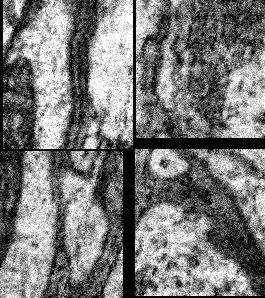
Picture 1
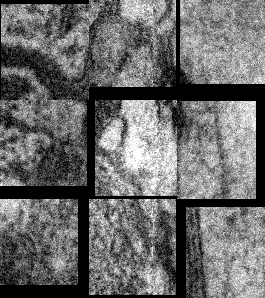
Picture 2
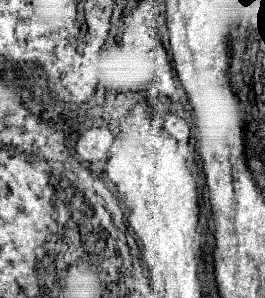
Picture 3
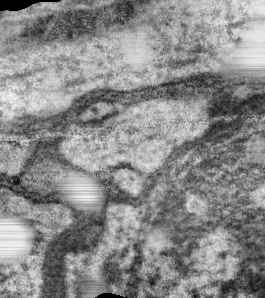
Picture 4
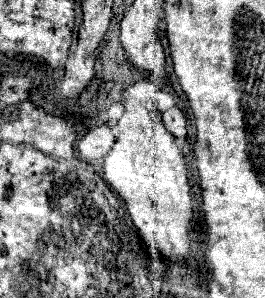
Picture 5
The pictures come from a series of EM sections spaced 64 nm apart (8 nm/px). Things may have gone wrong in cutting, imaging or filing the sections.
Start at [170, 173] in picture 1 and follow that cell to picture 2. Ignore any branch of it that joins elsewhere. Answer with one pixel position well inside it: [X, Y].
[110, 140]

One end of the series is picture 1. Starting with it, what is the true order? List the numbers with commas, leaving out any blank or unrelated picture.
1, 3, 5, 4, 2

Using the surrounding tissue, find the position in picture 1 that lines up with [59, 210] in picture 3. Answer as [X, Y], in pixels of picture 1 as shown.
[219, 100]

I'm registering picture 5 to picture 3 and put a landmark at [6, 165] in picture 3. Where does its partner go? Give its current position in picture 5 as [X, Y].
[6, 165]

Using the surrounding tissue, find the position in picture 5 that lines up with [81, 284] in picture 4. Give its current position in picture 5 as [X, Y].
[3, 84]

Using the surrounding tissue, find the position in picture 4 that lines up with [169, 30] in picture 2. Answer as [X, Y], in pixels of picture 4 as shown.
[23, 123]

